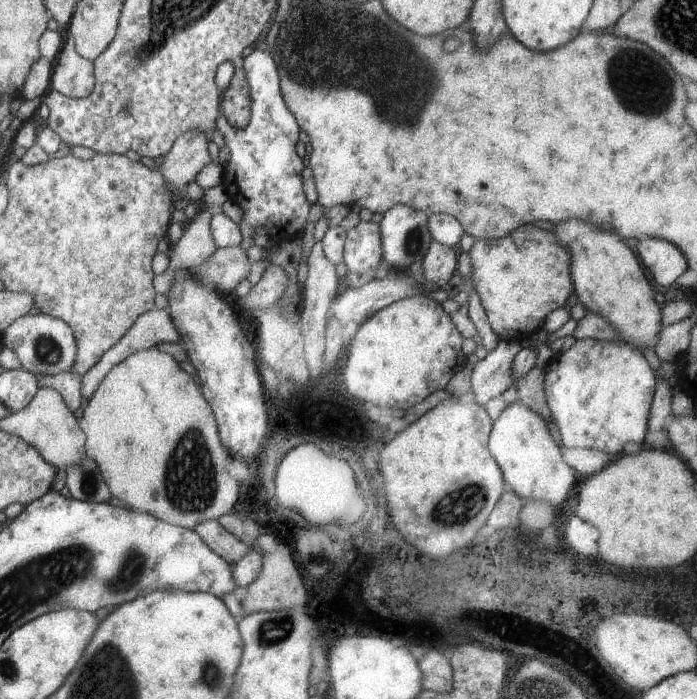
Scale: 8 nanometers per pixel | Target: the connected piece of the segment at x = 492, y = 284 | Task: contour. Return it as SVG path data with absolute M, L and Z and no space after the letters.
M533 223L520 225L499 239L474 241L468 253L473 266L471 279L486 309L492 330L500 340L529 339L553 310L575 299L571 256L564 246L566 244L559 243L552 231L538 228Z

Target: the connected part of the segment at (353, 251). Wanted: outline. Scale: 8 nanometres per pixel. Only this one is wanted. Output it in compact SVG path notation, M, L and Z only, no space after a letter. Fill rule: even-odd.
M360 221L347 231L343 262L347 270L361 276L375 270L383 261L380 225L373 221Z

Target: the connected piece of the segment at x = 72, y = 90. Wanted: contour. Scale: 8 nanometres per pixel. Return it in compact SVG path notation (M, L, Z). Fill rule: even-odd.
M69 36L52 71L50 88L71 99L87 97L95 85L93 62L78 54L75 40Z

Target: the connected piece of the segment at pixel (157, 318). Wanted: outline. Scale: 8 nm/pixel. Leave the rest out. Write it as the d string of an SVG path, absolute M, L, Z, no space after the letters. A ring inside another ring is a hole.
M155 306L149 311L142 313L129 328L129 331L124 334L112 348L106 351L92 368L89 368L82 375L81 396L86 398L86 400L90 400L92 395L96 392L96 389L100 386L100 383L104 380L104 377L112 368L136 351L156 347L156 344L160 344L161 342L177 342L180 339L179 332L176 330L173 319L170 316L170 309L168 306L163 309L158 309L158 307Z

